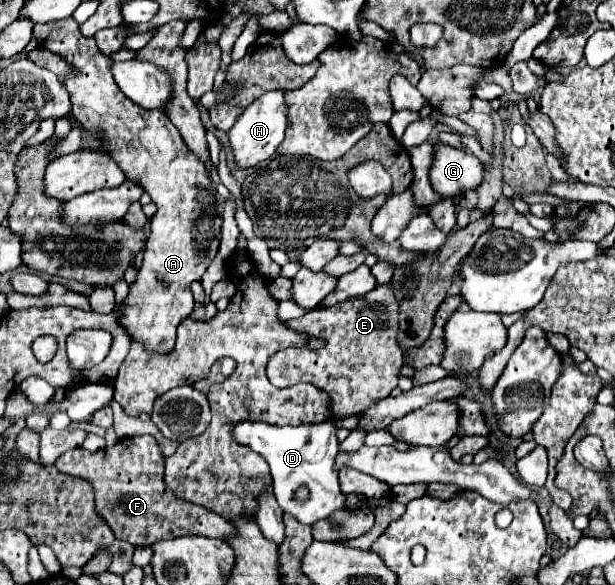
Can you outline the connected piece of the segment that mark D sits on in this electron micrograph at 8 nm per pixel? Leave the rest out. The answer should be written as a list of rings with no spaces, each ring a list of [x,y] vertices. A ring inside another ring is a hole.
[[[331,418],[319,424],[301,424],[301,426],[271,426],[263,422],[241,422],[235,426],[233,436],[239,444],[249,446],[259,452],[273,476],[273,494],[283,512],[295,516],[301,524],[315,524],[327,520],[335,510],[347,510],[347,496],[339,486],[339,472],[335,470],[335,458],[339,452],[337,440],[337,420]],[[307,484],[311,498],[305,504],[297,504],[291,494],[297,486]]]

